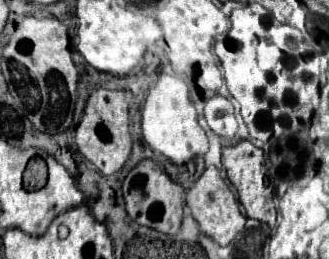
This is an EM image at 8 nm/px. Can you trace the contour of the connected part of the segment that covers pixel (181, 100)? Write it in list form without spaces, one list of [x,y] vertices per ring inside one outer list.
[[[171,72],[171,74],[161,74],[147,90],[145,102],[141,106],[141,130],[147,146],[155,152],[161,152],[175,164],[185,164],[193,156],[205,156],[209,150],[209,140],[205,130],[199,124],[199,114],[193,108],[189,100],[189,90],[185,80]]]

